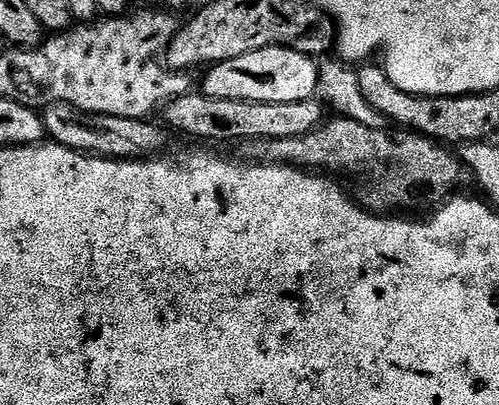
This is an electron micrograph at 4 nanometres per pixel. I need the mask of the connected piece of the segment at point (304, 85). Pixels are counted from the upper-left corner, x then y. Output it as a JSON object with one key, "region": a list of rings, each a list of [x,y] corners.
{"region":[[[288,45],[263,47],[263,51],[247,51],[247,55],[239,55],[239,59],[227,59],[212,66],[205,77],[203,91],[208,97],[215,99],[243,99],[255,103],[295,103],[308,101],[317,93],[318,62],[310,54],[300,53]]]}

